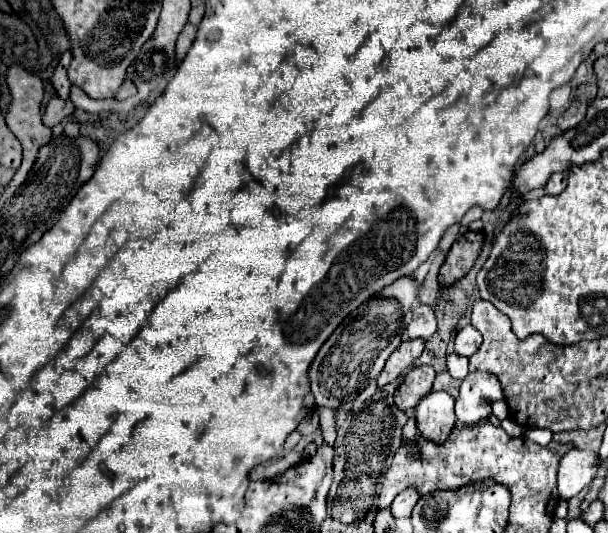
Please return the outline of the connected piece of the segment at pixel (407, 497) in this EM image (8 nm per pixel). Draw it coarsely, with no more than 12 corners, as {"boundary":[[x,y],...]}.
{"boundary":[[405,489],[391,503],[393,517],[409,517],[419,495]]}

